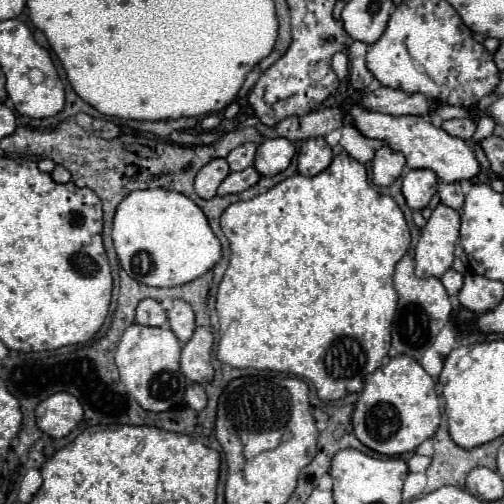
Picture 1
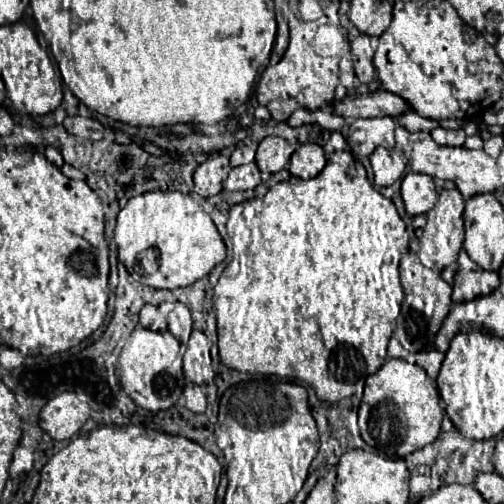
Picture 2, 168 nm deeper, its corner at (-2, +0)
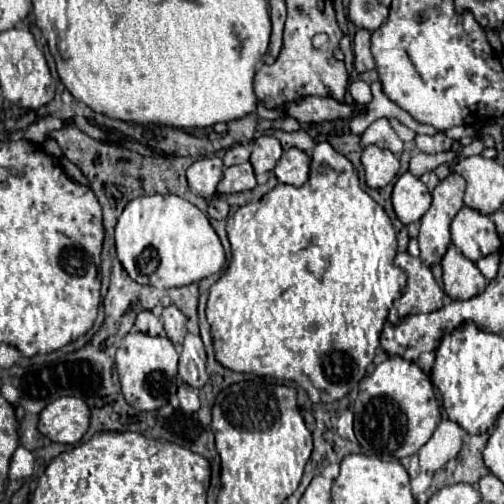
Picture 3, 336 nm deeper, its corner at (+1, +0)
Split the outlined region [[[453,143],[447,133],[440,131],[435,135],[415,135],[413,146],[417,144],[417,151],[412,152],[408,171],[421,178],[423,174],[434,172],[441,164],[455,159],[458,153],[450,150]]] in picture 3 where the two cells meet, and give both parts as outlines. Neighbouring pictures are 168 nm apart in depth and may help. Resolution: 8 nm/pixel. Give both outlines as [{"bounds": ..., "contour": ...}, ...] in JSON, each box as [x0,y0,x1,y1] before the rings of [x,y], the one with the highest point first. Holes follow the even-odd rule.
[{"bounds":[413,131,454,154],"contour":[[[438,131],[435,135],[415,135],[413,146],[417,144],[417,152],[424,154],[439,154],[448,152],[454,140],[448,137],[447,133]]]},{"bounds":[408,150,458,178],"contour":[[[451,150],[439,154],[424,154],[413,151],[408,171],[416,178],[421,178],[423,174],[434,172],[438,166],[455,159],[457,155],[458,153]]]}]

